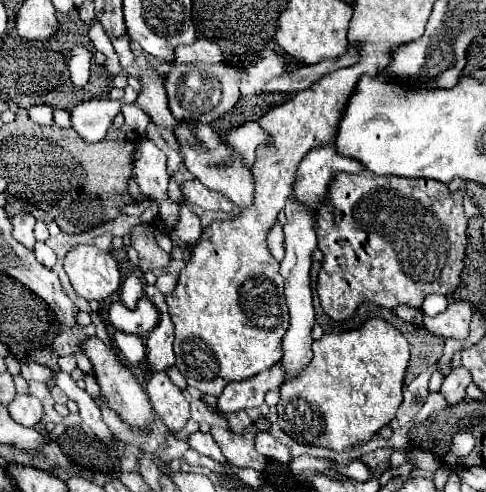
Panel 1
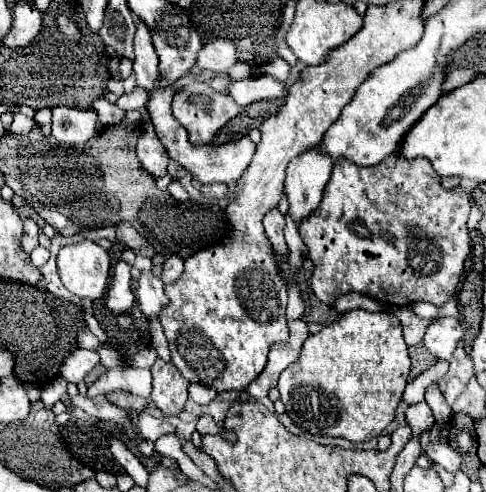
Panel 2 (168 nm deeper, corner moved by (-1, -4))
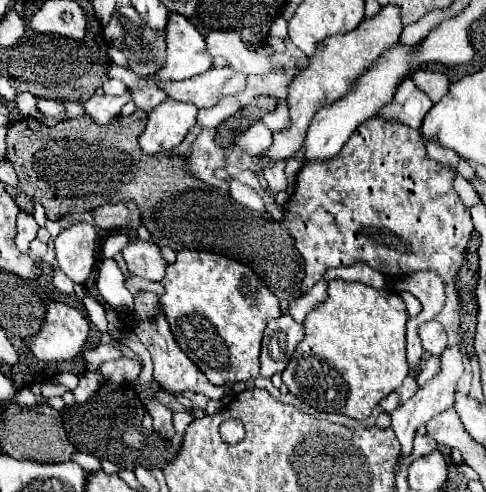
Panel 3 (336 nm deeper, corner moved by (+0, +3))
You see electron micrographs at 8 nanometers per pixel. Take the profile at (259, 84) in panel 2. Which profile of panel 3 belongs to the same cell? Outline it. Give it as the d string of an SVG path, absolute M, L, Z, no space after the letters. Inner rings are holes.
M212 68L200 76L182 80L182 82L166 82L160 88L174 100L192 102L198 108L210 108L218 102L218 98L228 94L238 94L244 90L244 78L236 76L232 68Z

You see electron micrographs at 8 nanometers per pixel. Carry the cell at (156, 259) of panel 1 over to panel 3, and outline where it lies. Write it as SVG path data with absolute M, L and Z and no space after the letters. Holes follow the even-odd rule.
M132 202L104 204L104 206L96 208L92 214L94 214L98 228L108 230L108 232L120 230L120 228L128 228L128 230L136 232L140 226L140 210Z

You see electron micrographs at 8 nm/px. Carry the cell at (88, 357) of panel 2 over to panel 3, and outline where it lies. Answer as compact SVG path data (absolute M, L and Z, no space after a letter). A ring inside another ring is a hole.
M100 344L96 348L90 348L90 350L84 350L82 352L82 358L84 358L84 364L86 364L86 370L90 372L98 372L100 364L112 360L112 358L120 358L120 352L110 346L110 344Z

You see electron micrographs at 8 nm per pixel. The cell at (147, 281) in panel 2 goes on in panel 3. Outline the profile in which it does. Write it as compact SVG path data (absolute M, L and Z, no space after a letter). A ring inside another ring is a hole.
M136 238L122 250L122 256L132 274L152 282L160 282L164 278L164 270L168 264L160 256L158 246L154 246L152 242L142 242Z

